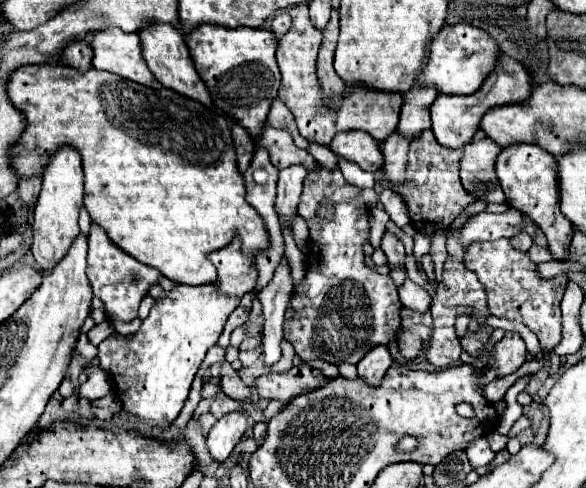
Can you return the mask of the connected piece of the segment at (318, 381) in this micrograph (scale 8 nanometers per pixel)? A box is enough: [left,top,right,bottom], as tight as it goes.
[255,364,327,404]

